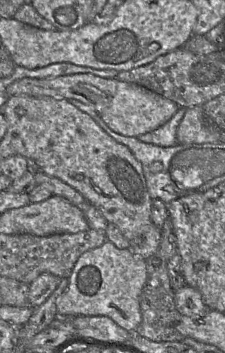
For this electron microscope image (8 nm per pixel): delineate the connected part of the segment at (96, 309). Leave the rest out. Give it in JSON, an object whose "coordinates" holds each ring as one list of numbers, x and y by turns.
{"coordinates":[[106,240,100,247,84,252,76,261,66,290,57,298,60,317,107,316,127,331,135,331,142,321,140,295,147,280,146,263,129,249,118,249]]}

